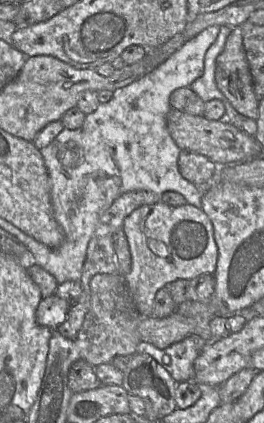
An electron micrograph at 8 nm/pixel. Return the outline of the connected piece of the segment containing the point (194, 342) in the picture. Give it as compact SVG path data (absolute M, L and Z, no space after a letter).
M196 334L165 349L159 349L151 343L141 341L137 346L137 353L149 354L170 373L177 383L180 383L193 381L194 362L207 343Z

